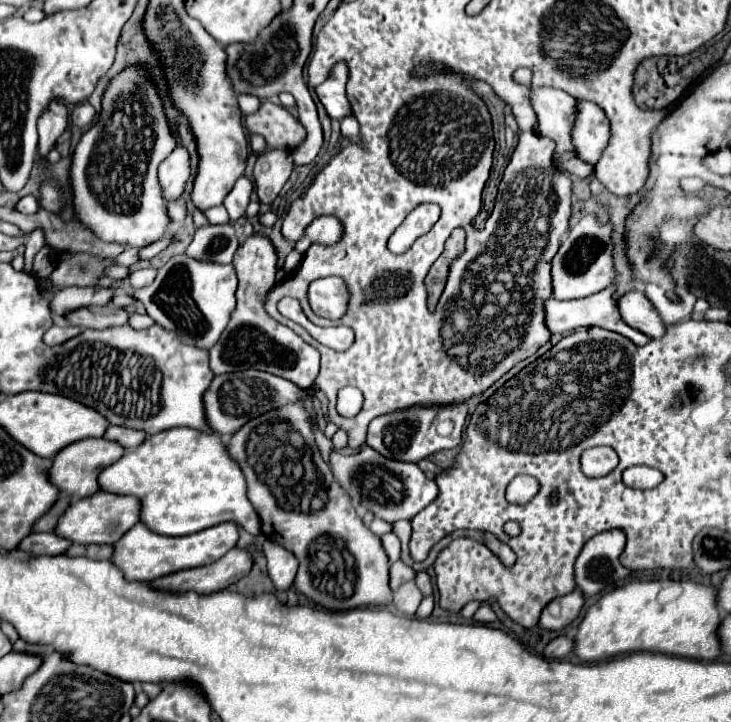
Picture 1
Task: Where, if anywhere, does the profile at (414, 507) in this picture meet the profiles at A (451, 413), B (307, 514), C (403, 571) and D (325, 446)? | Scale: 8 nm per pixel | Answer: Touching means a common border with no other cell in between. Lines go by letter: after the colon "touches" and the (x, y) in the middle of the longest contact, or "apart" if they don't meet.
A: touches (388, 457)
B: touches (341, 486)
C: apart
D: touches (329, 455)

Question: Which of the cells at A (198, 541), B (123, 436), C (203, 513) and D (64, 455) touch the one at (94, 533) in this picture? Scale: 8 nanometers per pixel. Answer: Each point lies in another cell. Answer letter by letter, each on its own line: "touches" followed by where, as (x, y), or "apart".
A: touches (125, 532)
B: apart
C: touches (125, 495)
D: touches (86, 495)

